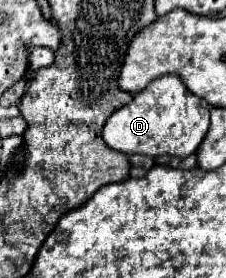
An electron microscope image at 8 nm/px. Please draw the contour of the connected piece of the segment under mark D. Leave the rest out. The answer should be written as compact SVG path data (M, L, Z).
M162 75L148 83L132 101L114 111L104 125L104 141L124 155L192 155L210 129L210 103L190 93L178 75Z

